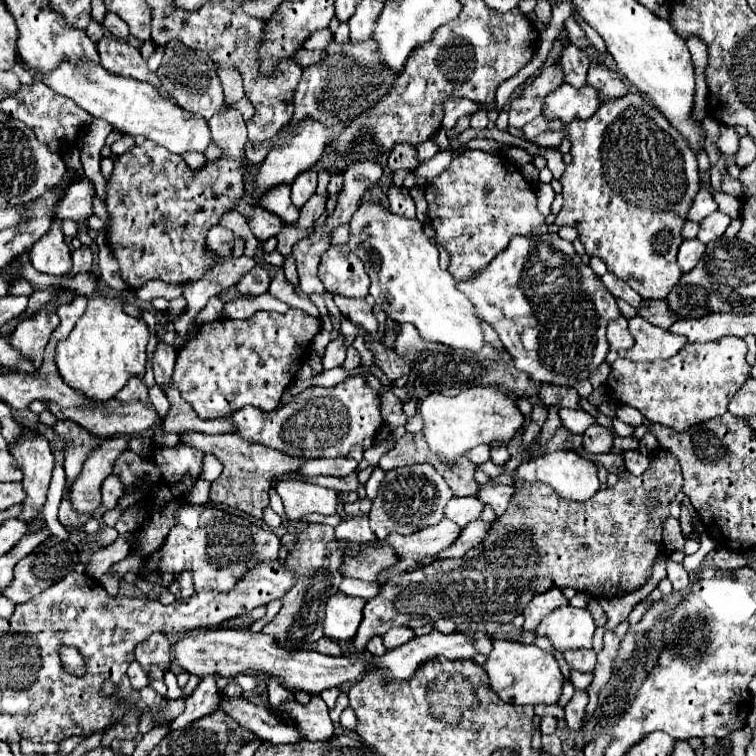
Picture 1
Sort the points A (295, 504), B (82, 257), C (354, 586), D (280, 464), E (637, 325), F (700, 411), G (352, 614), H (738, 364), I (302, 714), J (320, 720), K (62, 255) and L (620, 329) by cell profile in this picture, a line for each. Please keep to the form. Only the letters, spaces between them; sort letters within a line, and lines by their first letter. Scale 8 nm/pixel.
A
B
C
D
E
F H
G
I J
K
L

